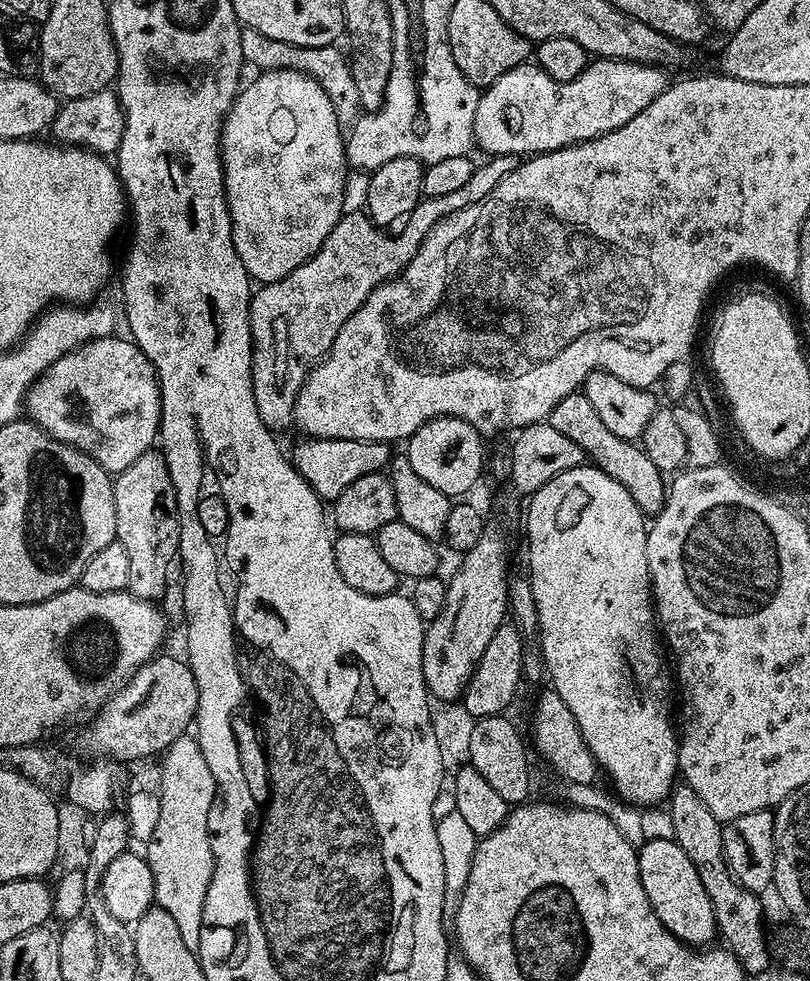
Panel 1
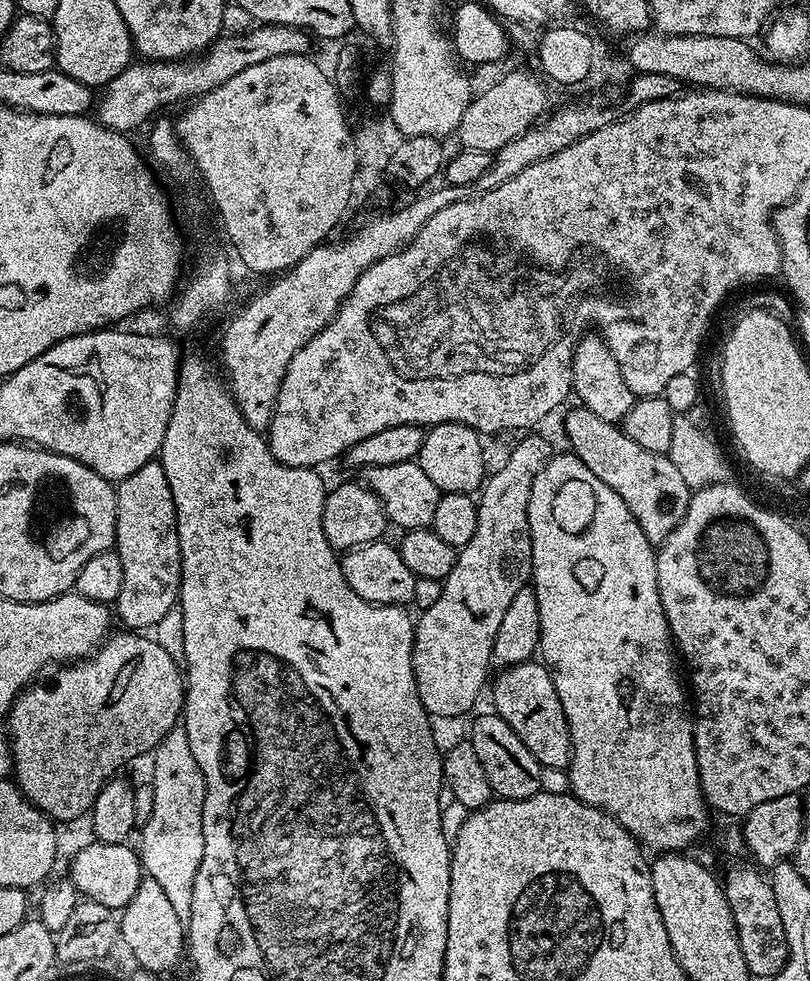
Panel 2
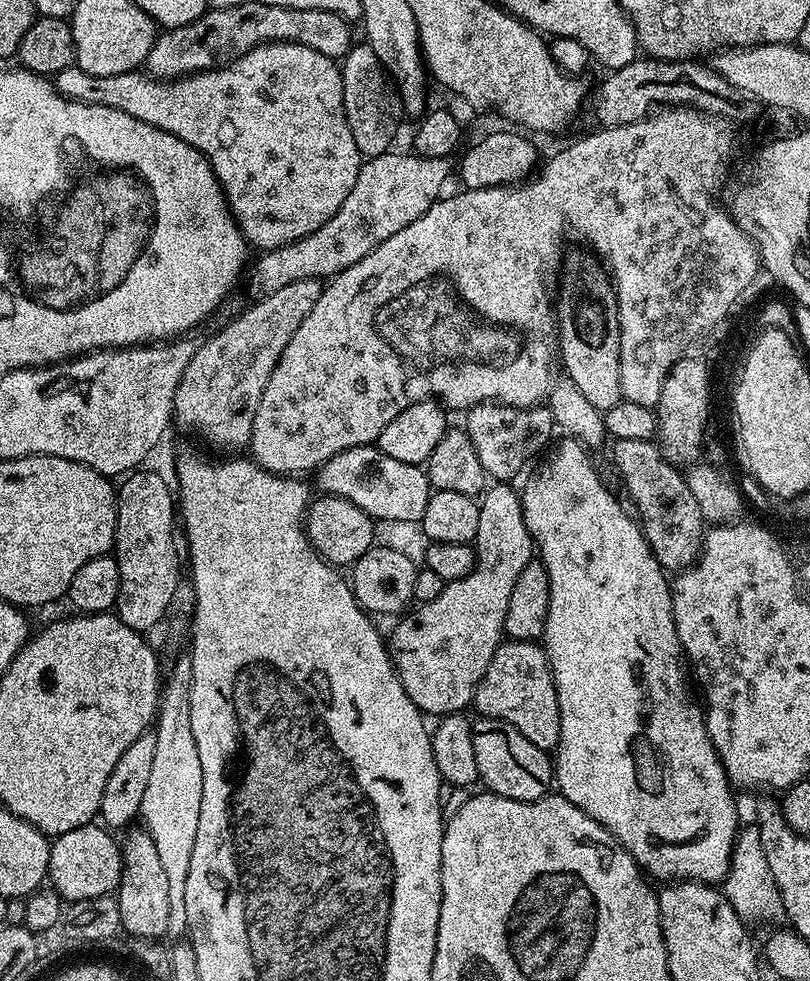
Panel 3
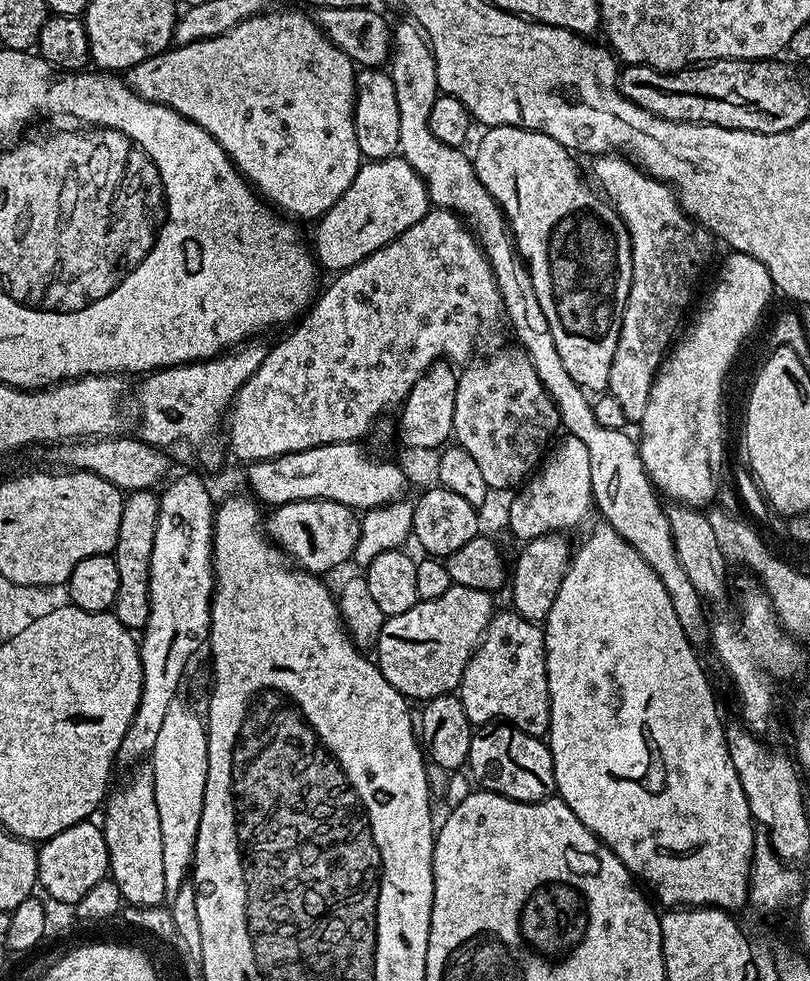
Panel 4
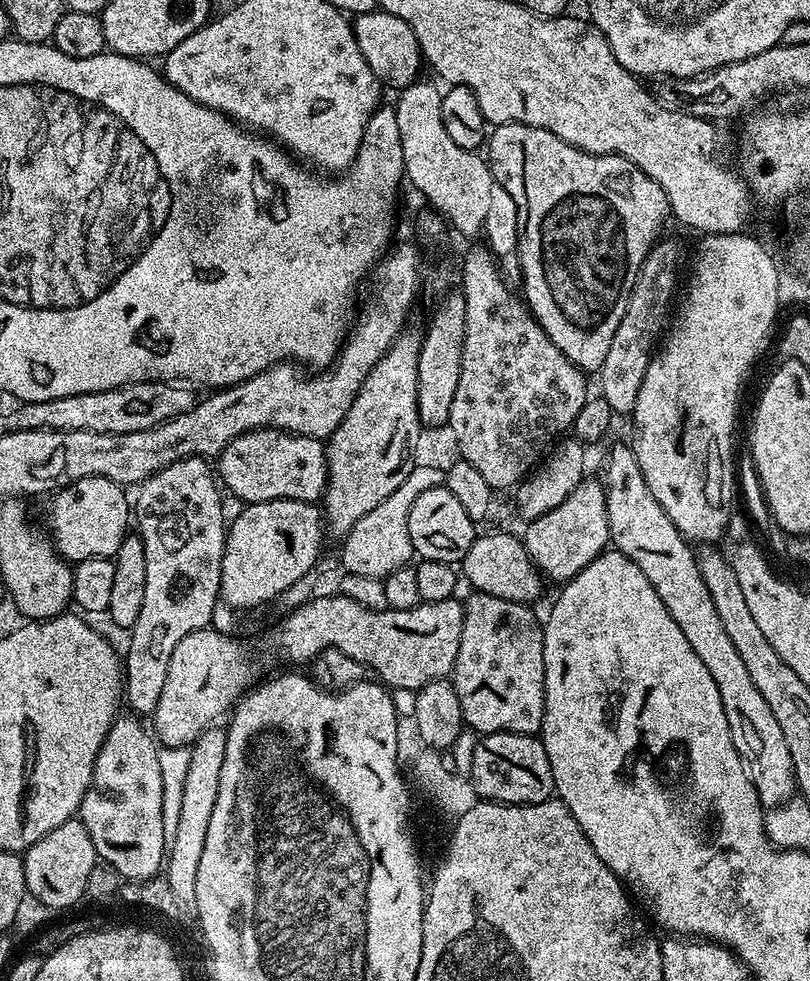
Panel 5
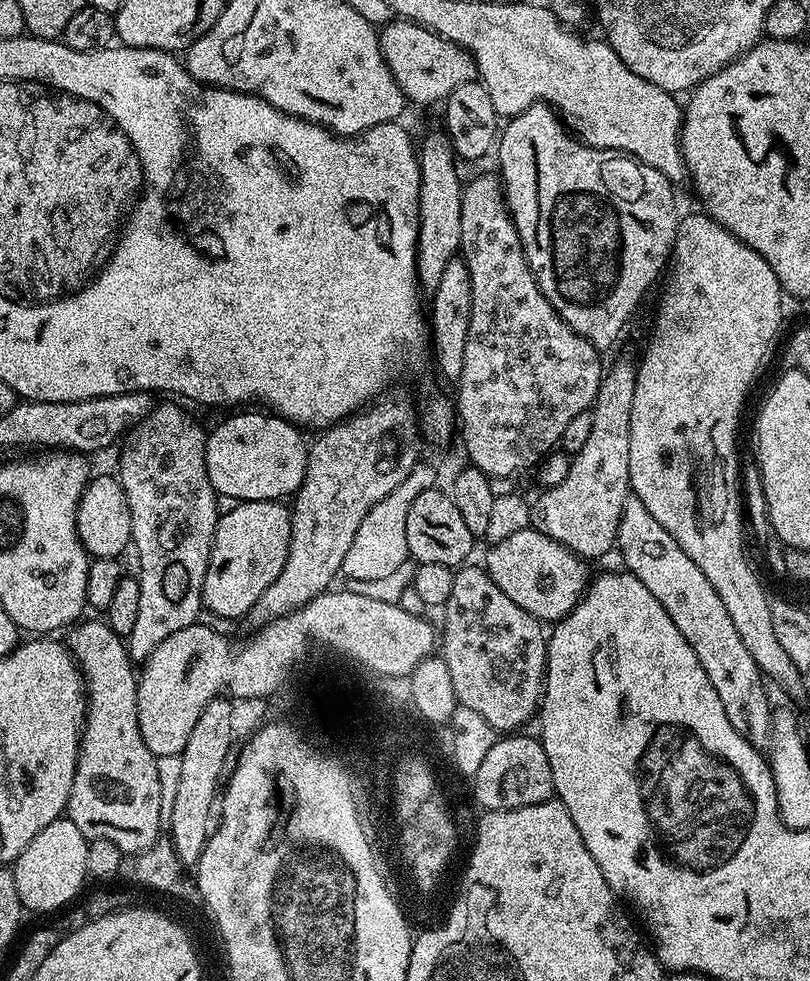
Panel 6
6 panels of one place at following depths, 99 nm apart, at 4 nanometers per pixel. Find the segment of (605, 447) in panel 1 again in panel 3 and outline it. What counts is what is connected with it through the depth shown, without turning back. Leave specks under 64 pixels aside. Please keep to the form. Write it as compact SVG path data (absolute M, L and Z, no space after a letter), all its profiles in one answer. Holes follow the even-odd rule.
M617 440L611 446L612 464L636 507L635 515L654 558L672 574L692 567L700 555L706 521L690 490L687 475L671 464L652 440Z

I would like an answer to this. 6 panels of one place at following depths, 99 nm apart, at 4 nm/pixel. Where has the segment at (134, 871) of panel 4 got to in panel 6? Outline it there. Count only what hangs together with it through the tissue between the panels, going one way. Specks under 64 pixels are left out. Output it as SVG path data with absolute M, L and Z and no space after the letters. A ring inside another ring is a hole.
M103 619L77 623L67 633L66 643L84 673L84 686L88 710L84 717L84 731L80 738L80 753L74 774L74 786L70 786L70 798L66 809L67 819L82 830L89 841L114 842L122 854L144 852L161 839L162 786L158 783L158 758L146 746L138 722L138 679L134 661L128 655L128 645Z

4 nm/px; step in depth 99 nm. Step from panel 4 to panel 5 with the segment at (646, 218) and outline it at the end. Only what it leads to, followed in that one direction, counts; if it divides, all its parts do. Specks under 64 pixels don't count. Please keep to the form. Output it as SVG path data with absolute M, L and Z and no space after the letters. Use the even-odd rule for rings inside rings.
M661 239L648 251L646 262L630 294L626 314L622 314L622 322L618 322L618 330L614 330L614 338L610 341L606 362L602 362L598 373L599 395L604 396L606 402L610 402L610 410L617 417L627 417L636 408L638 390L642 390L642 378L646 378L646 366L652 360L654 349L669 323L670 313L674 308L672 295L676 292L676 279L679 276L680 248L672 240Z

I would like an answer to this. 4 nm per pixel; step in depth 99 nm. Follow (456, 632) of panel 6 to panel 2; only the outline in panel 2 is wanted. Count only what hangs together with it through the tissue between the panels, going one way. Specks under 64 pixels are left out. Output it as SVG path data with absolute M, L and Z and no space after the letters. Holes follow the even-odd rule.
M530 659L503 669L499 674L501 676L497 680L495 677L490 684L492 704L496 707L493 708L495 715L502 717L510 730L514 730L518 738L522 738L522 746L526 746L526 750L534 754L541 769L567 769L572 763L570 730L562 702L558 698L558 690L554 690L552 673L543 663Z

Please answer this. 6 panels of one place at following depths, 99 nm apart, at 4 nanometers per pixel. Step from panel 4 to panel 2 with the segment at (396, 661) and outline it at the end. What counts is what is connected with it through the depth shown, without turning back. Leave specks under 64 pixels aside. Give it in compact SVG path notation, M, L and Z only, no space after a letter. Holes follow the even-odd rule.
M524 434L512 448L508 461L485 479L478 492L478 527L474 538L467 546L459 549L454 562L454 570L442 582L442 594L434 606L423 609L415 621L414 642L412 643L412 669L418 698L422 706L432 715L456 715L467 717L468 711L476 704L480 691L485 691L489 683L488 668L493 667L492 647L494 634L502 626L502 617L506 614L514 594L529 583L532 575L532 543L530 542L530 522L528 521L528 503L532 478L542 471L553 455L554 449L540 436Z

